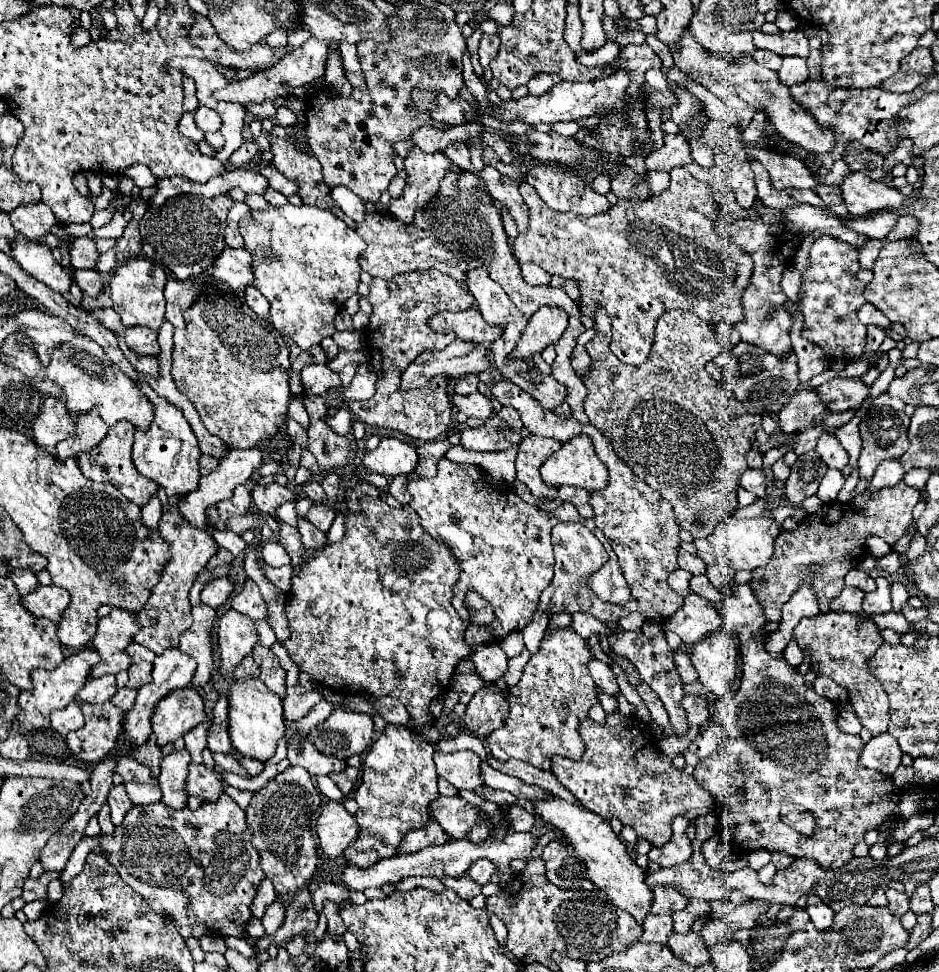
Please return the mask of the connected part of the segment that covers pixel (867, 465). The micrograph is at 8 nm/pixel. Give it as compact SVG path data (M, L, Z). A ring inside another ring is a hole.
M872 406L870 410L860 422L860 480L872 480L880 462L898 460L908 446L906 430L910 418L904 412L894 412L890 406Z

